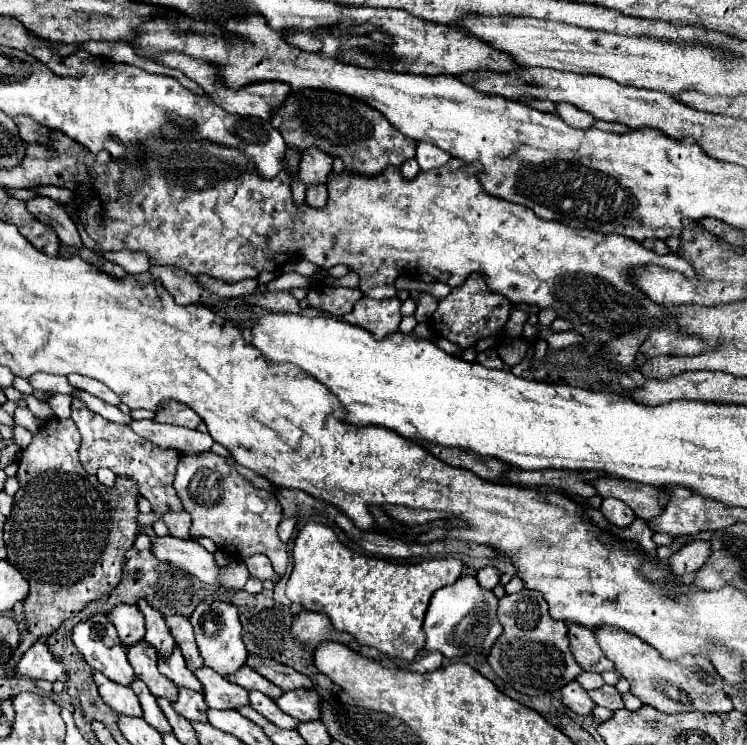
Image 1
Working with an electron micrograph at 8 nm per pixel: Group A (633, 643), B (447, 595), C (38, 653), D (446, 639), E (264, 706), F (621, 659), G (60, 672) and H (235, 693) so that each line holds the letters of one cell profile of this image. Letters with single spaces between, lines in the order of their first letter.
A F
B D
C G
E
H

